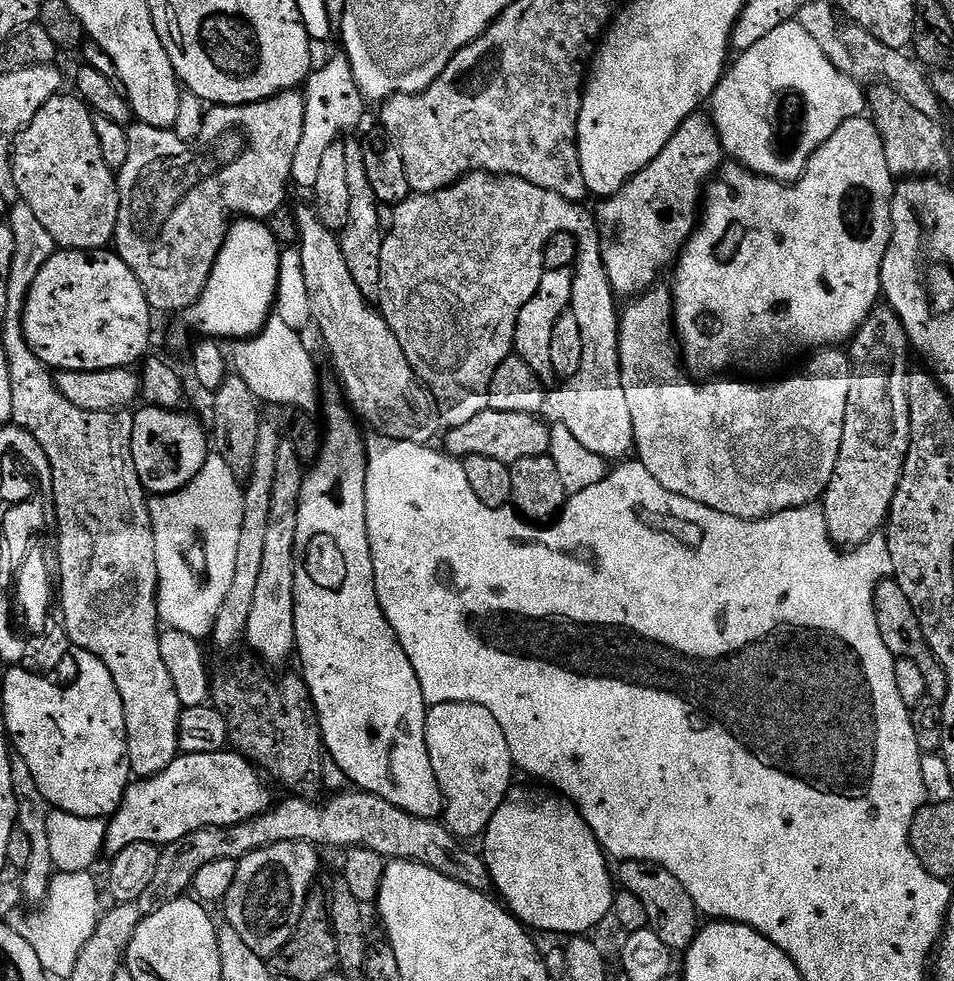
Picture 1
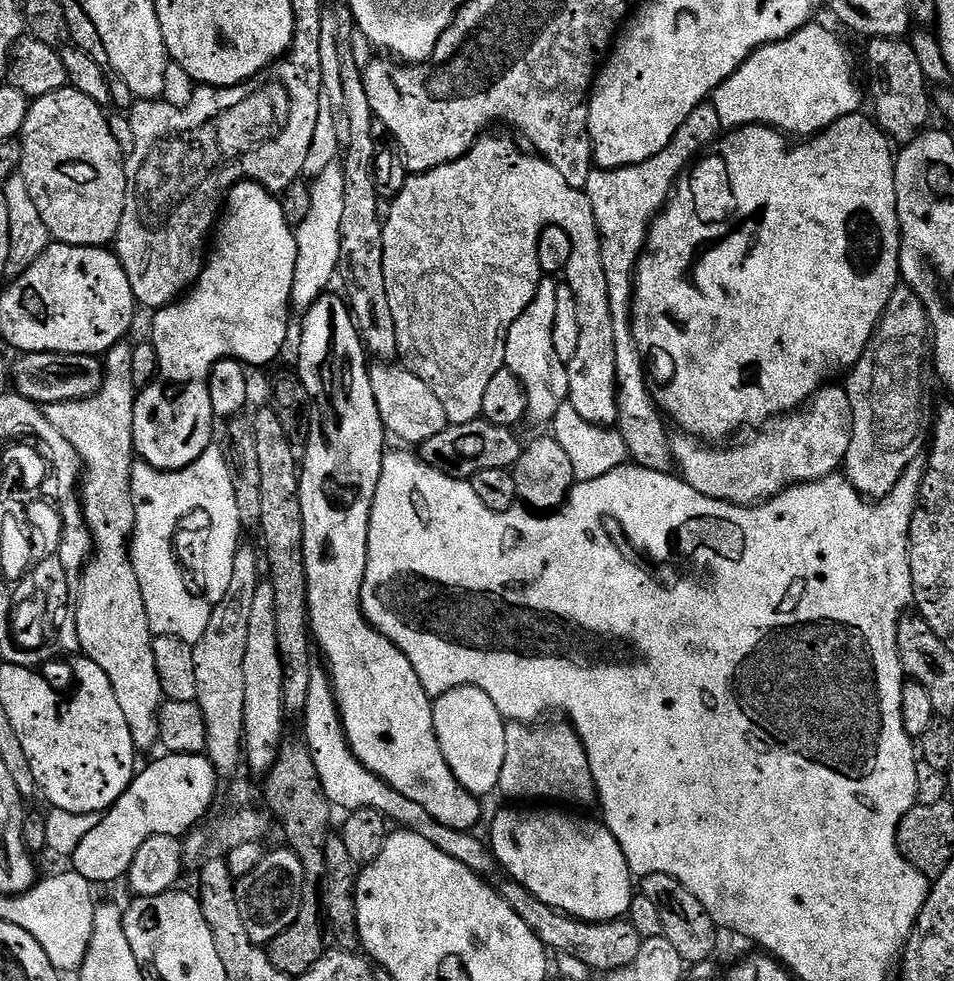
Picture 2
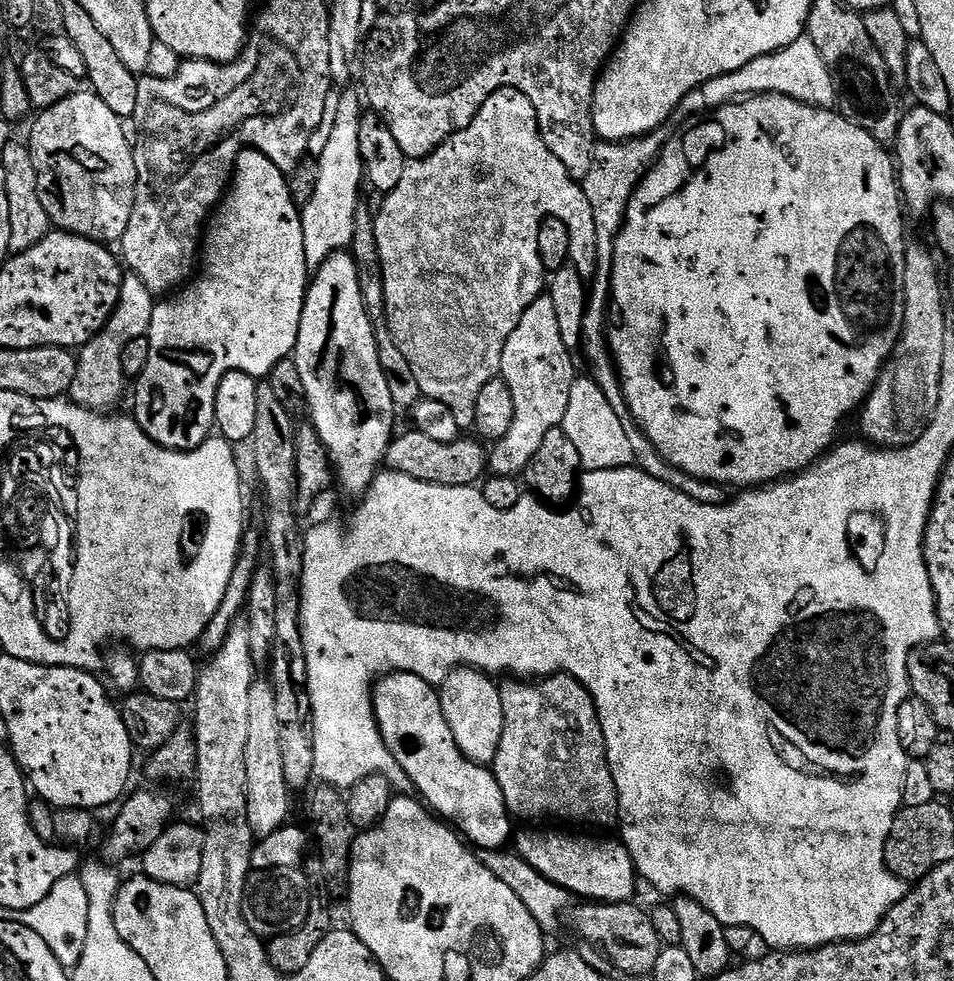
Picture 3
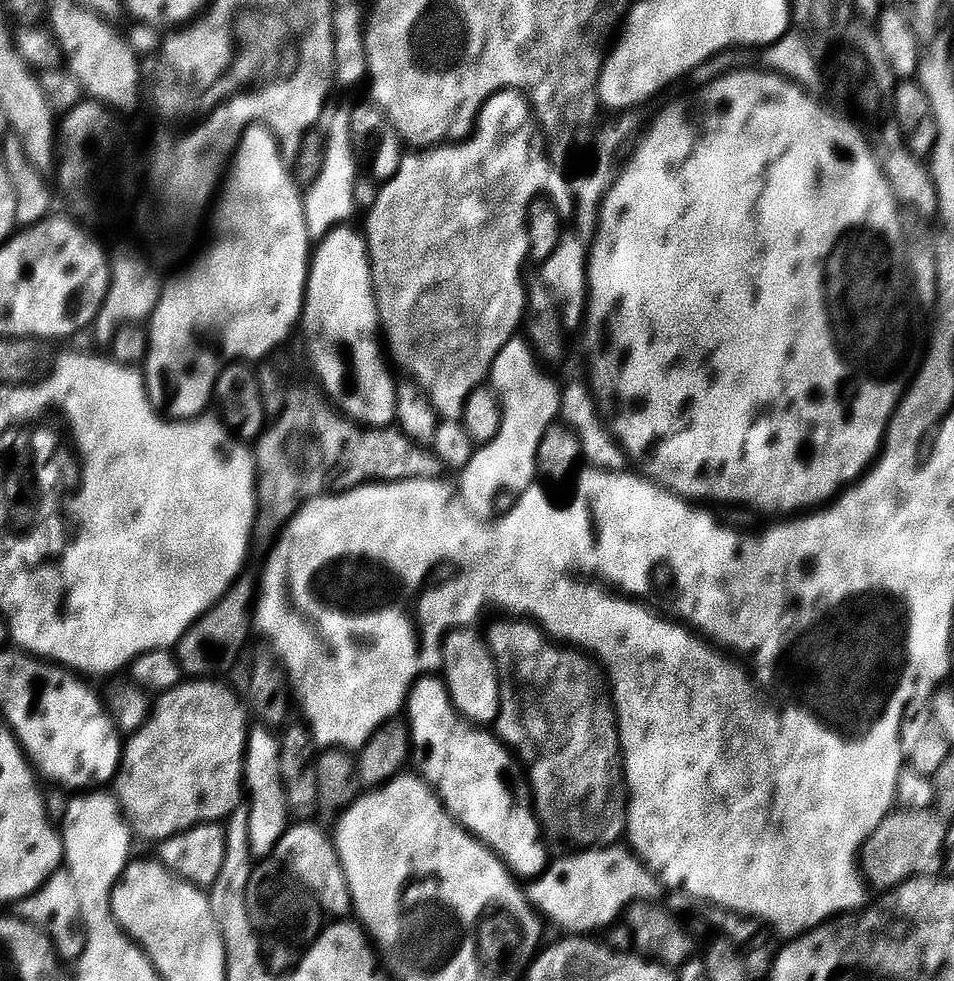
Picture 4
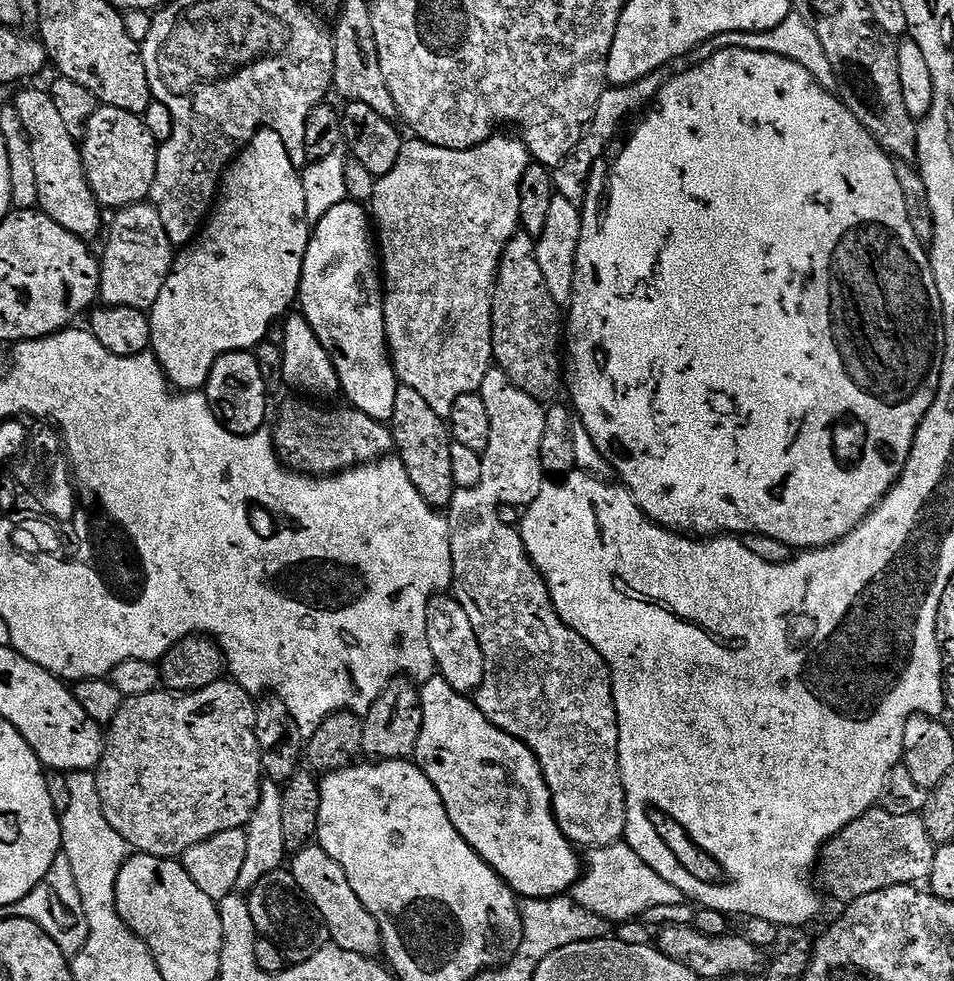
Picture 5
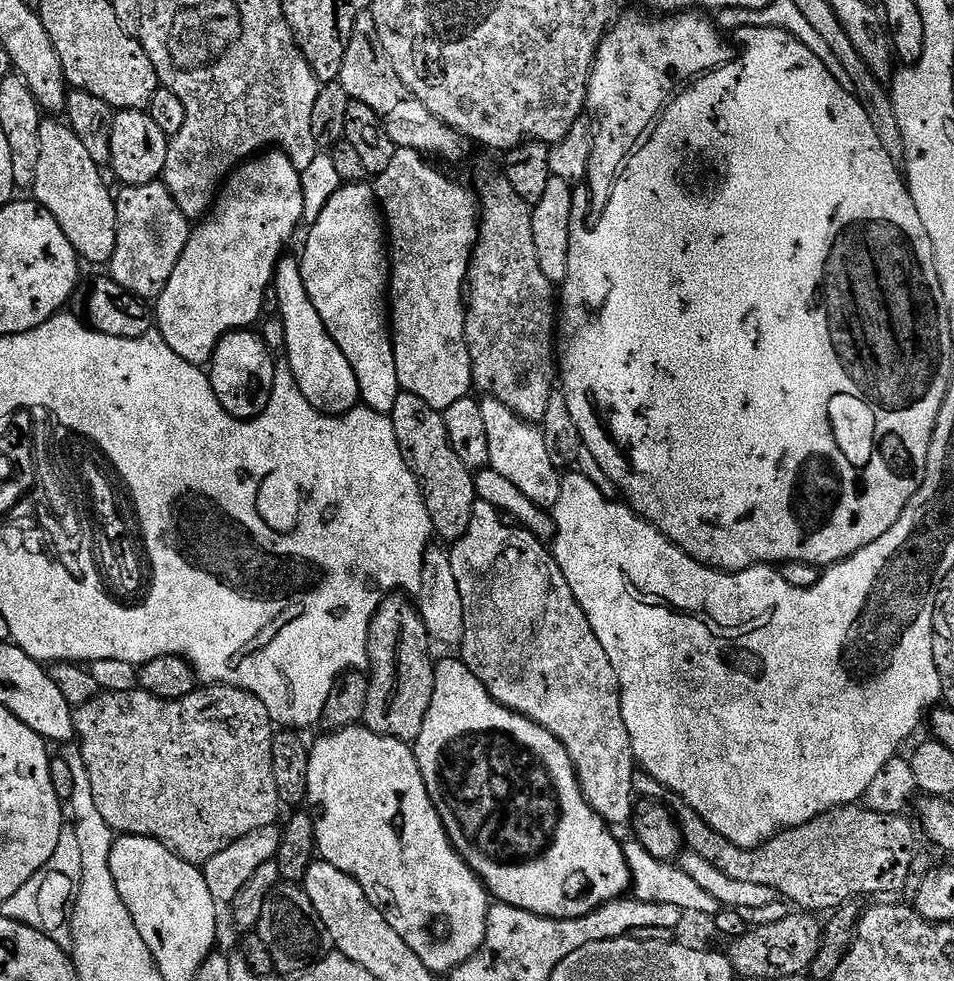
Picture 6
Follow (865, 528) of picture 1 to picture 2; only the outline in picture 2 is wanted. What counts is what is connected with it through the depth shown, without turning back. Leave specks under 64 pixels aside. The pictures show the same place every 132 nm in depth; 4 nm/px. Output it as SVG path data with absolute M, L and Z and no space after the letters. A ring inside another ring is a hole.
M910 287L896 288L894 294L890 294L890 302L862 358L847 373L846 387L850 410L854 410L854 430L842 468L861 496L873 501L881 500L898 486L910 462L921 459L929 443L934 419L931 334L932 327L922 298L918 298Z

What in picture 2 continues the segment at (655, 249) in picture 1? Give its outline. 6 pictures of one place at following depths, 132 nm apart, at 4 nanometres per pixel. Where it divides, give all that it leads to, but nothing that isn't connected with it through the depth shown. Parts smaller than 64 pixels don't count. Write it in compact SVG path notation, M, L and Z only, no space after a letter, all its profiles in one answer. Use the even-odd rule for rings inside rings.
M711 102L702 103L694 110L694 114L690 114L690 118L686 118L686 122L682 122L682 126L678 126L678 134L674 134L674 138L670 138L669 144L663 150L658 150L654 158L646 158L645 163L631 164L630 167L594 168L585 188L594 209L594 218L600 234L602 270L605 271L614 318L618 402L616 429L626 444L629 459L640 468L655 472L669 473L673 469L674 461L670 434L666 432L665 421L652 397L643 356L633 338L632 290L636 264L644 250L648 229L672 199L676 181L685 175L693 161L701 154L707 153L721 136L722 125L718 118L718 110Z

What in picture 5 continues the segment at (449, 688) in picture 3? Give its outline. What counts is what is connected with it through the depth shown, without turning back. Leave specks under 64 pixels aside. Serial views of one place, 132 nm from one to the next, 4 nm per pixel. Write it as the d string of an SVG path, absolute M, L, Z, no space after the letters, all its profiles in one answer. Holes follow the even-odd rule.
M437 594L428 604L426 614L426 638L430 642L430 654L434 654L434 662L439 676L446 678L454 690L465 694L475 693L482 686L484 663L482 662L482 646L478 646L478 634L474 634L474 626L467 616L466 610L452 594Z

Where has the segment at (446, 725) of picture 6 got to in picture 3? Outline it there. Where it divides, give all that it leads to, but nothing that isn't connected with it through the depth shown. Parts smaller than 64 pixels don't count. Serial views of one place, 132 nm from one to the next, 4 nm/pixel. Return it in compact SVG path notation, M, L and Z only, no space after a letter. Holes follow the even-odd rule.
M390 672L376 681L372 705L390 754L406 770L413 789L437 817L443 818L469 845L500 850L513 839L513 817L491 767L476 764L454 742L442 714L440 693L409 672Z

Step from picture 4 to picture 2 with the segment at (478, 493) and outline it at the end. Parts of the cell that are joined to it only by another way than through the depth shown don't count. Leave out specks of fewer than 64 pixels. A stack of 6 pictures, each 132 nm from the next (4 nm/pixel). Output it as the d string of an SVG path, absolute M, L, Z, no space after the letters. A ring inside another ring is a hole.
M541 279L530 306L526 306L526 310L522 310L522 314L518 314L518 322L514 322L514 326L510 326L508 341L506 342L504 367L510 369L522 382L528 403L527 419L533 420L536 424L546 423L547 425L552 422L555 415L558 414L558 408L563 403L568 402L568 366L565 360L558 358L558 350L554 350L554 313L558 311L556 286L557 281L555 279Z

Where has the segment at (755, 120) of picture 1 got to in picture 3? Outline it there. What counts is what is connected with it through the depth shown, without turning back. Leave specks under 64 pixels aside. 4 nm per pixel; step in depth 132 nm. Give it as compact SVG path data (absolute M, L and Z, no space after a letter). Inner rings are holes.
M807 38L790 42L790 46L771 52L768 56L754 58L754 62L742 66L742 70L722 74L718 80L707 80L702 91L704 97L716 106L731 104L733 100L741 98L759 96L762 92L789 96L815 108L831 109L838 100L830 70L826 62L822 62L822 54L818 54L818 46L814 46L814 42Z

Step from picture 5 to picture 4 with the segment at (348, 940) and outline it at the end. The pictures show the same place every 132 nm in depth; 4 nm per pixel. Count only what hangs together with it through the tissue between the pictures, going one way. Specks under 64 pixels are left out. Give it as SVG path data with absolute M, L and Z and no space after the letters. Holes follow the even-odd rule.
M296 822L289 826L274 849L275 863L310 892L329 917L351 917L354 912L352 895L346 882L346 874L342 870L342 862L336 853L333 837L329 833L327 836L322 829L315 828L314 825L312 822Z

